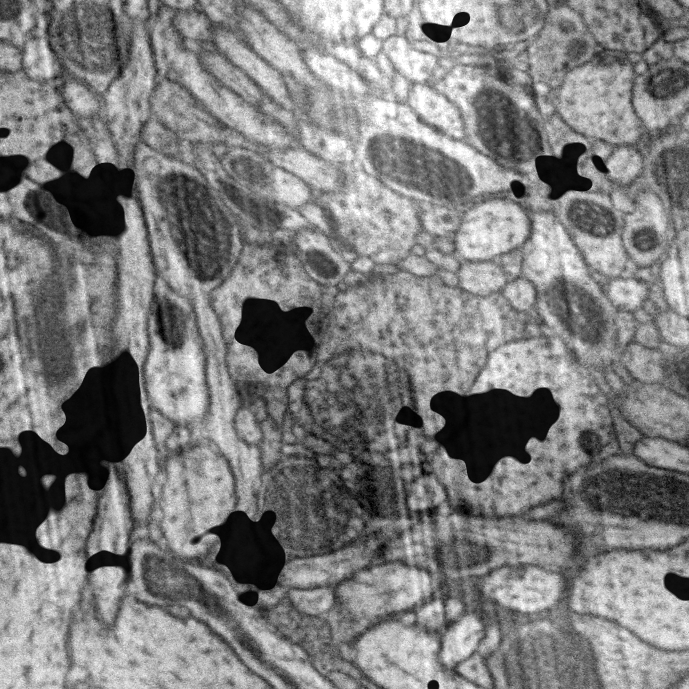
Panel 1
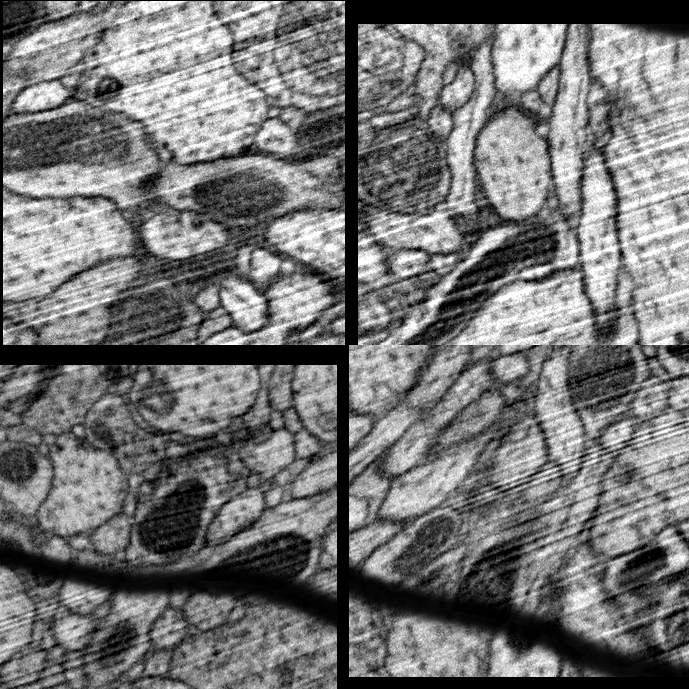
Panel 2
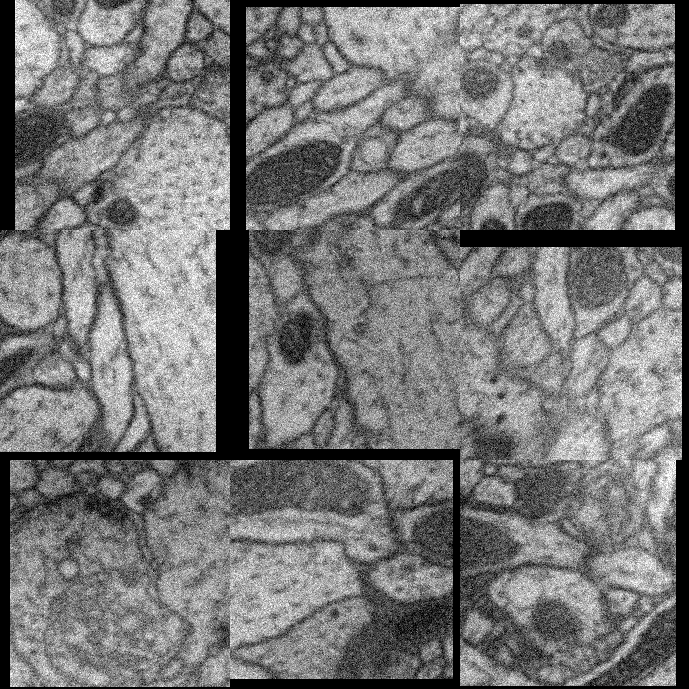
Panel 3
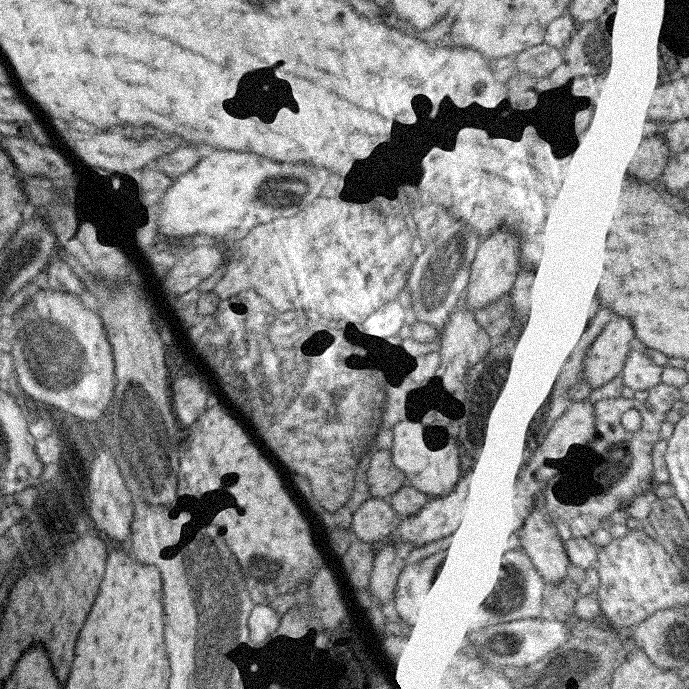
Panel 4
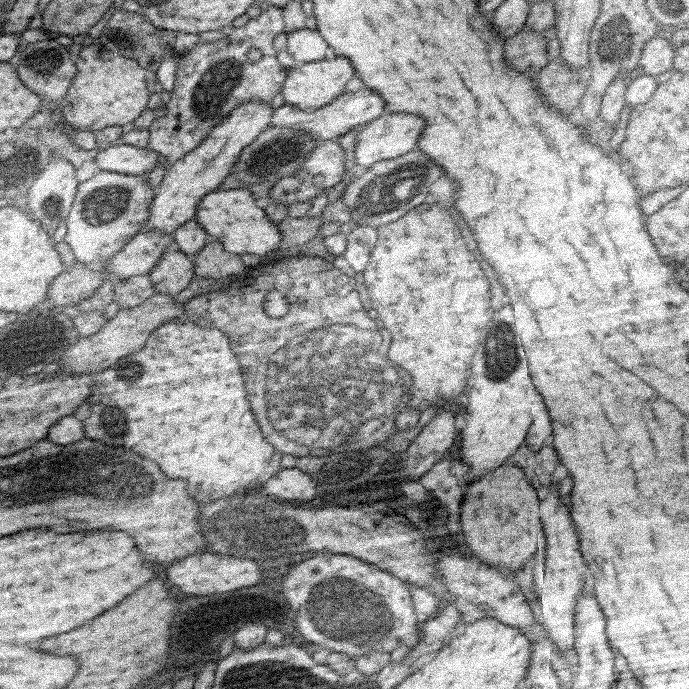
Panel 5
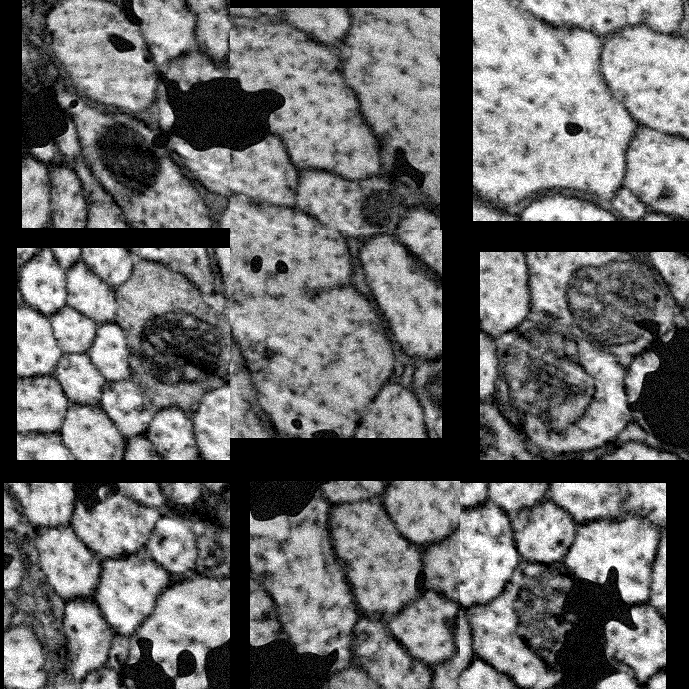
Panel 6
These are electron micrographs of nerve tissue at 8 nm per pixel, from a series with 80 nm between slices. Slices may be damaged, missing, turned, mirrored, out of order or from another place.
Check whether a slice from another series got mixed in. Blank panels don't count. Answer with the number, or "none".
6

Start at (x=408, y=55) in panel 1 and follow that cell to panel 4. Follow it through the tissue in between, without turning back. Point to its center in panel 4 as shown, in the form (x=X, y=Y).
(x=639, y=373)

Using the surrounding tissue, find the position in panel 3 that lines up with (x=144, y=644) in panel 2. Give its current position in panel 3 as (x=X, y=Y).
(x=160, y=76)

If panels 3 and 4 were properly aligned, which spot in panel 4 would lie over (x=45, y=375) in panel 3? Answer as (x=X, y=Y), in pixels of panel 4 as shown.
(x=35, y=171)

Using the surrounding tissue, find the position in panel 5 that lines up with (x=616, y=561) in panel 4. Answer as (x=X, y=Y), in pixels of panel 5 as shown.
(x=121, y=106)

